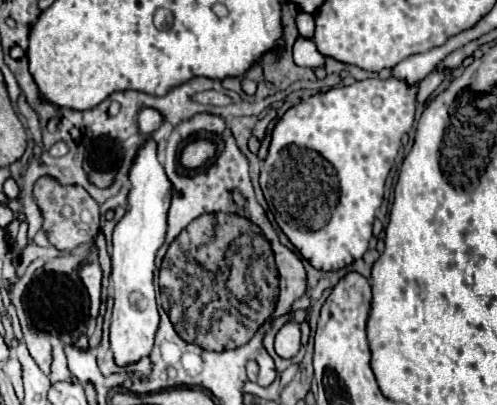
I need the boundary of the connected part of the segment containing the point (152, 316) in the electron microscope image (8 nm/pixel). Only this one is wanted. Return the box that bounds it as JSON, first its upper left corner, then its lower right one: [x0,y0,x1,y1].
[110,139,172,367]

